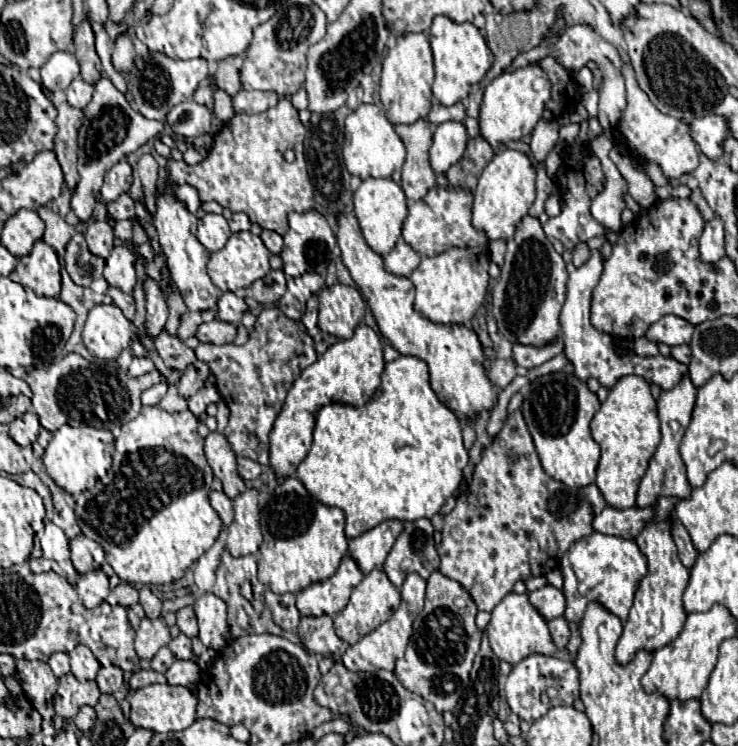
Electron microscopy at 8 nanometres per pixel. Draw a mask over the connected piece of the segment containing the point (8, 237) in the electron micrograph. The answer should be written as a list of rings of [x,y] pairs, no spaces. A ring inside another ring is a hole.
[[[21,209],[5,221],[1,233],[1,245],[15,257],[23,257],[31,251],[33,243],[43,237],[43,219],[29,209]]]

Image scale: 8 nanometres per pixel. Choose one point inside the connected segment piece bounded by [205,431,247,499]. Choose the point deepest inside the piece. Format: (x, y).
(221, 459)

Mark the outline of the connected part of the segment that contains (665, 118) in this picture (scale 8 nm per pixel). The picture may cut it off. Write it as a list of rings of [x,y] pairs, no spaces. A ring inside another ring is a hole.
[[[623,63],[621,71],[625,77],[625,87],[627,87],[627,105],[621,115],[621,121],[617,123],[617,131],[627,143],[629,151],[637,155],[637,159],[643,163],[657,163],[667,179],[673,179],[673,177],[679,179],[681,175],[693,173],[695,167],[699,167],[699,149],[697,149],[697,143],[689,135],[689,125],[683,123],[681,119],[661,113],[649,101],[647,93],[639,89],[633,67],[629,63]]]

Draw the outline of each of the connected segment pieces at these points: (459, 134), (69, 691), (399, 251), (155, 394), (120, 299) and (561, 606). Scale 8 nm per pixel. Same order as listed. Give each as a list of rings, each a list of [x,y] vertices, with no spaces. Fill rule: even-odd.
[[[447,121],[437,125],[433,133],[433,145],[429,149],[431,167],[435,173],[445,173],[453,163],[457,163],[467,145],[467,129],[459,121]]]
[[[67,673],[59,679],[59,689],[57,689],[55,699],[53,699],[55,713],[59,717],[73,719],[83,705],[95,707],[99,697],[101,697],[101,693],[99,693],[95,681],[79,683],[71,673]]]
[[[399,239],[397,245],[385,255],[385,269],[393,275],[409,277],[419,265],[419,261],[421,261],[419,253],[415,253],[403,239]]]
[[[161,382],[145,390],[141,396],[142,405],[143,406],[158,405],[165,396],[165,393],[167,392],[168,388],[169,385]]]
[[[109,287],[107,293],[109,293],[109,297],[113,299],[113,303],[123,311],[123,315],[125,315],[129,321],[133,321],[133,317],[135,317],[135,301],[133,301],[133,297],[131,297],[129,293],[119,291],[117,287]]]
[[[545,585],[543,589],[537,589],[533,593],[529,593],[529,601],[535,605],[535,609],[547,619],[555,619],[555,617],[561,617],[563,611],[567,609],[567,601],[565,601],[565,595],[563,591],[551,587],[551,585]]]

